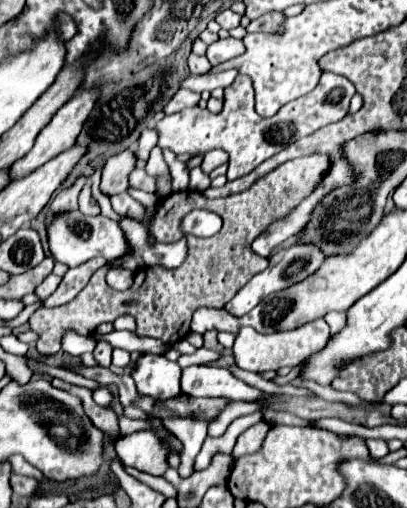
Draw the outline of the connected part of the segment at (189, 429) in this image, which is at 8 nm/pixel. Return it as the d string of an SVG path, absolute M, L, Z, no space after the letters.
M186 415L186 417L166 417L162 419L162 425L176 437L182 441L184 445L184 453L182 453L182 463L180 463L180 477L190 477L192 475L192 465L196 455L202 449L202 443L206 439L206 419L202 417L194 417L194 415Z

